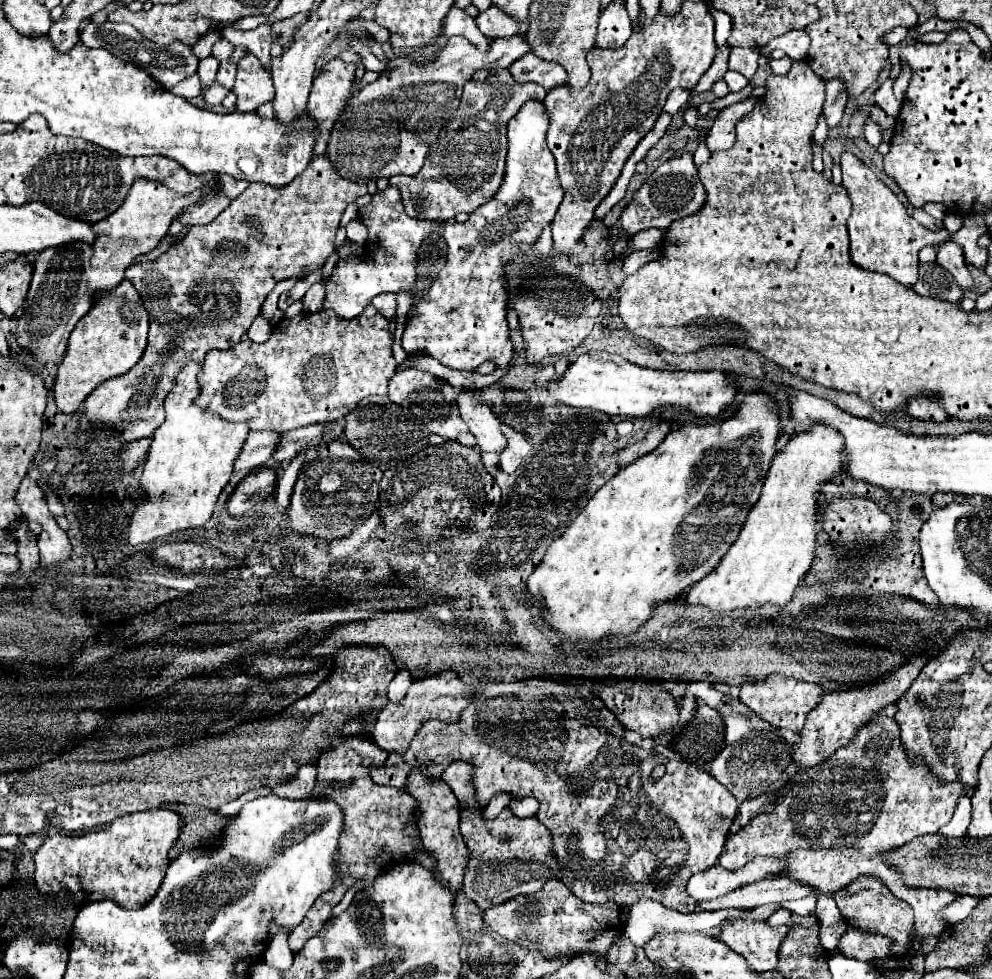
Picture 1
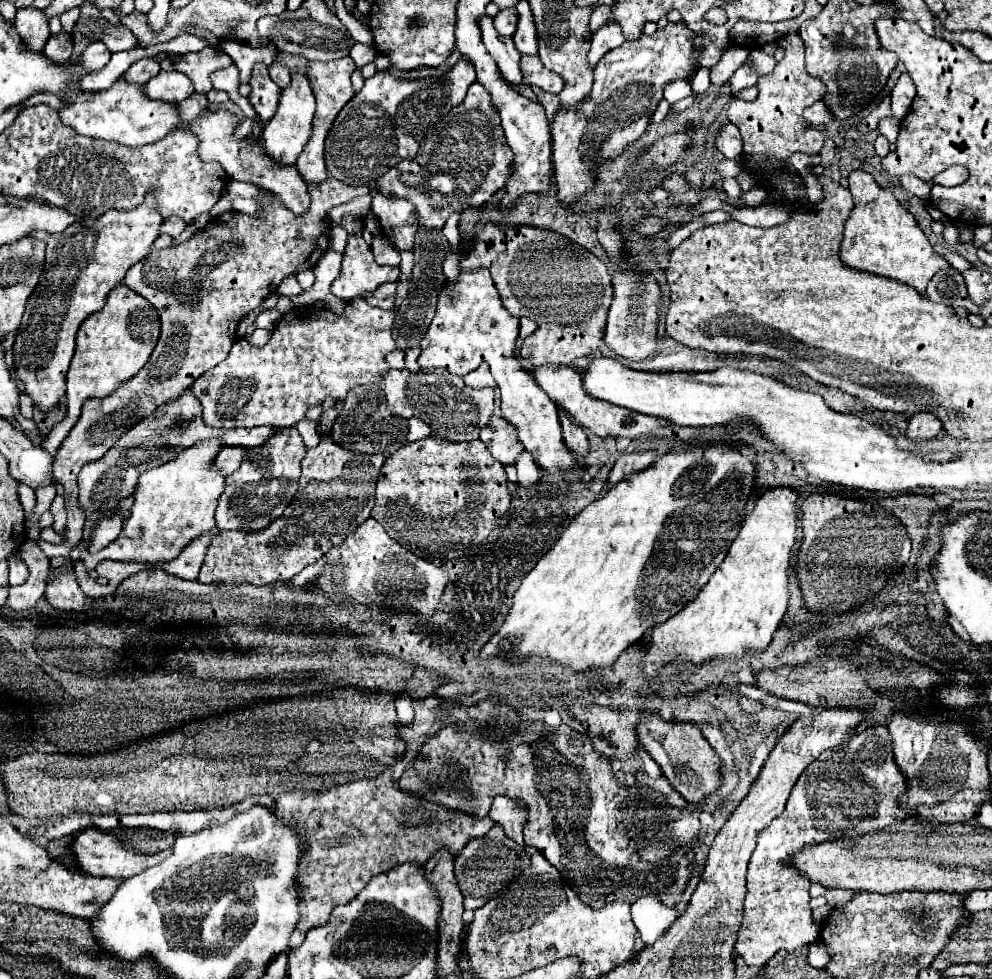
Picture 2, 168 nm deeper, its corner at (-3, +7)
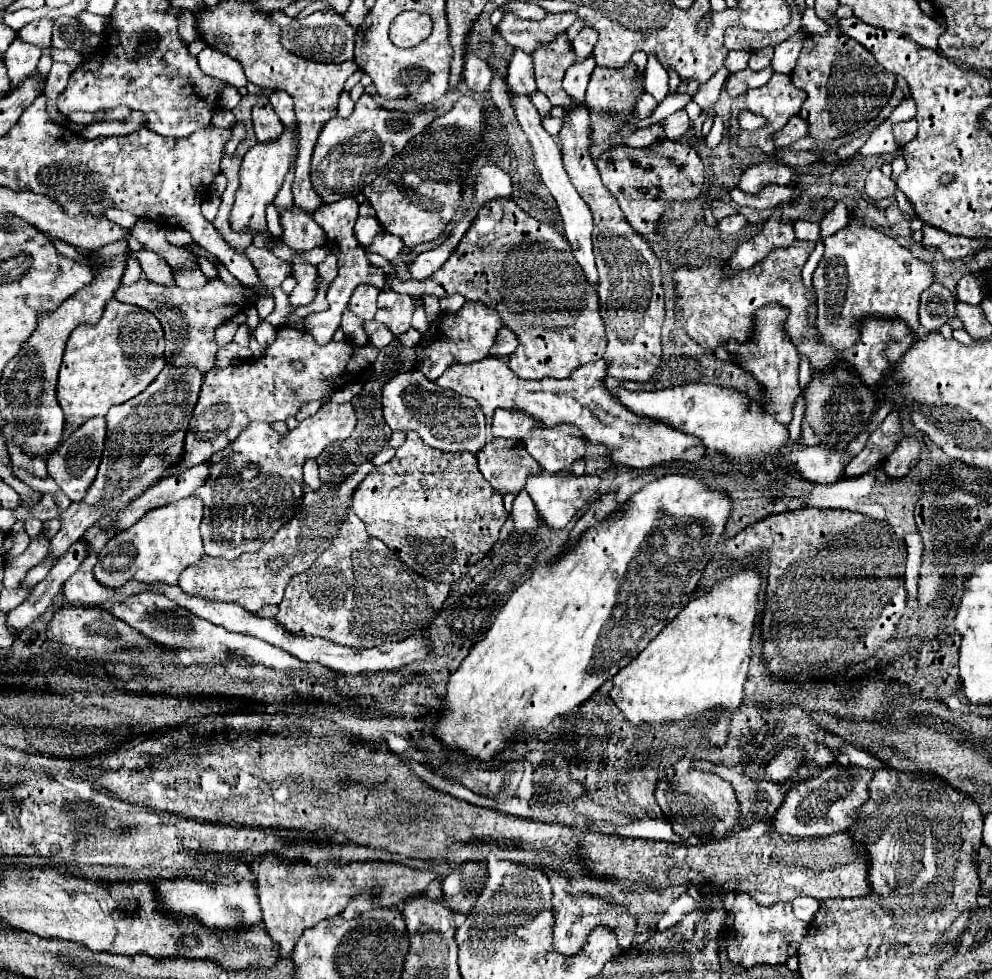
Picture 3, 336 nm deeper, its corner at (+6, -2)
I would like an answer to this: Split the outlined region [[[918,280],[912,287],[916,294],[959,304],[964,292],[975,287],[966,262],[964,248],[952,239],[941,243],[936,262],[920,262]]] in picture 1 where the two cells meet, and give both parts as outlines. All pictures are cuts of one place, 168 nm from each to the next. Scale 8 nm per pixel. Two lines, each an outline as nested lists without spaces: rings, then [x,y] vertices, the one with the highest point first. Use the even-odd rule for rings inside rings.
[[[952,239],[941,243],[936,263],[944,270],[951,272],[952,278],[964,292],[970,292],[975,287],[971,272],[968,269],[968,262],[966,262],[965,250],[959,243],[953,242]]]
[[[920,262],[918,272],[920,278],[912,287],[916,294],[956,304],[964,299],[964,290],[952,278],[951,272],[944,270],[938,263]]]

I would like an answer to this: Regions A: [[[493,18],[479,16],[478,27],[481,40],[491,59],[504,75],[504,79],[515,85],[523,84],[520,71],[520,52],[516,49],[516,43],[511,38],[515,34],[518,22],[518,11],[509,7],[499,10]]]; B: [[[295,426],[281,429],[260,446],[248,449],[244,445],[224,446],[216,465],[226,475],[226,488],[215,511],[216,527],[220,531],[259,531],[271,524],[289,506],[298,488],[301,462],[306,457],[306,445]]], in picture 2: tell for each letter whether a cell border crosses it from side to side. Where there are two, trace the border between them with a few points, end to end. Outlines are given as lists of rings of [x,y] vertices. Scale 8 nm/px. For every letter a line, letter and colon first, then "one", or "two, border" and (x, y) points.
A: two, border (493, 18), (493, 28), (499, 34), (510, 37)
B: two, border (248, 449), (241, 464), (226, 477)

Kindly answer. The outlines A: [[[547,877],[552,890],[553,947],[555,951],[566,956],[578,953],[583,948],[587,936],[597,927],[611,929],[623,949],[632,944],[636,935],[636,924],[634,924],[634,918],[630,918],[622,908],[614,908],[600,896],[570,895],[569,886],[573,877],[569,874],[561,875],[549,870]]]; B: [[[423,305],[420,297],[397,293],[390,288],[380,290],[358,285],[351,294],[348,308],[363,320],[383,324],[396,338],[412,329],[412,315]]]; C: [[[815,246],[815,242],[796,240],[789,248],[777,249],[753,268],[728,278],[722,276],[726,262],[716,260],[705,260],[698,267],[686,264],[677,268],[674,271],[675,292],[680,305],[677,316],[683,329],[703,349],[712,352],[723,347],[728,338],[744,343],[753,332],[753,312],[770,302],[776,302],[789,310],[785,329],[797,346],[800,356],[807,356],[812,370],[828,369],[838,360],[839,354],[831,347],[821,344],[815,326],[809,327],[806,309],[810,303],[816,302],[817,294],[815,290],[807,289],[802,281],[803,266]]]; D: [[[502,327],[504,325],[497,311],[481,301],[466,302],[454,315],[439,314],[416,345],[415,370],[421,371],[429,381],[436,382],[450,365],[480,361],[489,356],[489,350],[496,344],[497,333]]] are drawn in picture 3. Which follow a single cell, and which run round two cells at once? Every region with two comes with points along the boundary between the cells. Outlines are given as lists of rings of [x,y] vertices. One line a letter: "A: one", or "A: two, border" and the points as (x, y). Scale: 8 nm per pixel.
A: one
B: two, border (380, 290), (376, 297), (374, 319)
C: one
D: one

